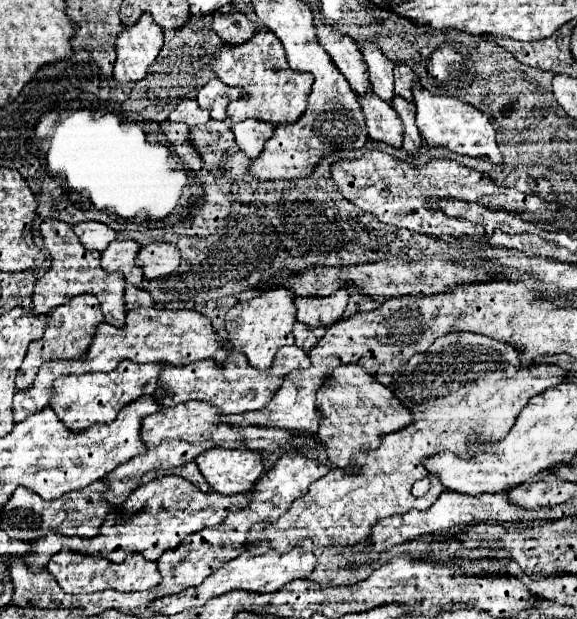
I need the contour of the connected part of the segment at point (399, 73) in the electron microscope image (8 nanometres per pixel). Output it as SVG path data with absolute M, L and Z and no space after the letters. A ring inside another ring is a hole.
M396 65L394 67L394 79L396 79L396 95L404 97L408 103L414 99L412 97L412 87L416 83L416 75L408 65Z

